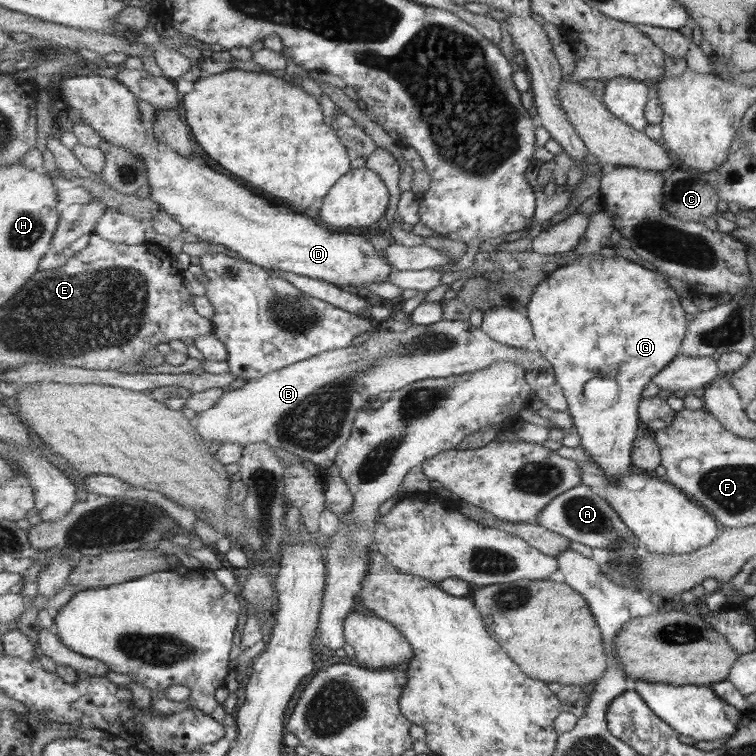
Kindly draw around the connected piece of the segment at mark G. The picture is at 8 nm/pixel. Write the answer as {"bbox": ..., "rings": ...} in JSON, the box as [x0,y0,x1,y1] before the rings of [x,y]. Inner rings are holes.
{"bbox":[526,253,690,479],"rings":[[[597,253],[585,254],[575,261],[571,261],[567,266],[560,266],[555,272],[548,274],[547,278],[535,289],[529,304],[526,306],[528,310],[527,316],[531,320],[534,335],[536,336],[535,346],[537,352],[542,354],[544,358],[554,367],[556,373],[556,383],[558,383],[564,391],[565,397],[568,401],[569,410],[573,421],[573,426],[577,429],[578,435],[581,438],[580,446],[583,448],[584,452],[588,455],[590,460],[595,461],[601,469],[605,469],[605,475],[609,479],[615,479],[615,477],[623,476],[631,470],[633,470],[634,464],[632,462],[634,454],[634,442],[637,439],[637,430],[641,428],[640,420],[640,405],[643,401],[643,392],[645,388],[651,384],[651,382],[663,371],[665,371],[682,353],[682,344],[684,338],[687,336],[689,330],[690,320],[687,320],[687,312],[683,310],[681,305],[681,298],[679,294],[671,288],[671,284],[663,278],[663,274],[657,271],[649,270],[633,260],[627,260],[627,258],[622,257],[607,257],[602,256]],[[605,377],[613,378],[621,388],[619,404],[615,404],[611,408],[611,412],[607,414],[589,414],[589,406],[587,406],[587,398],[584,396],[584,389],[586,383],[593,378]]]}

